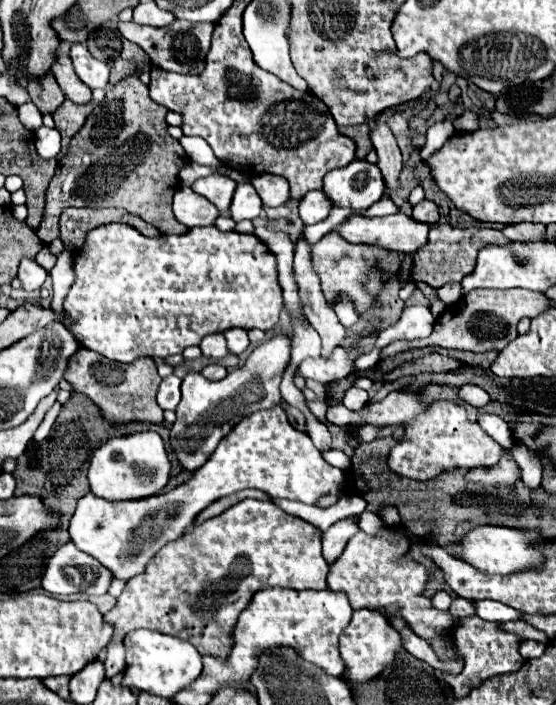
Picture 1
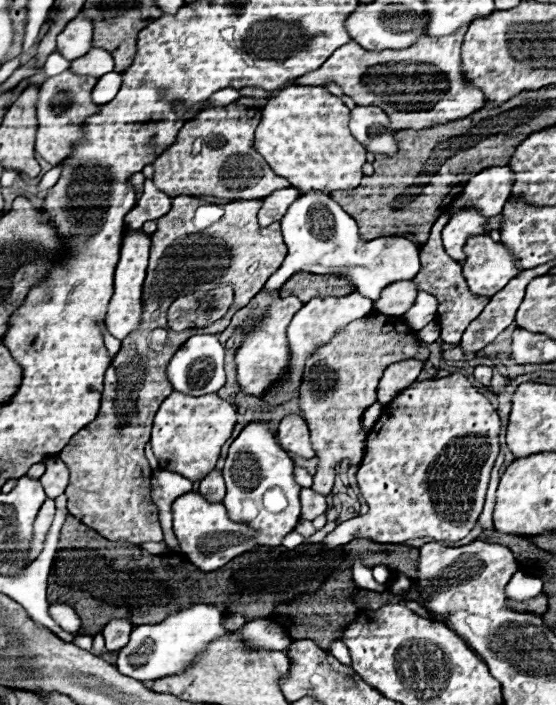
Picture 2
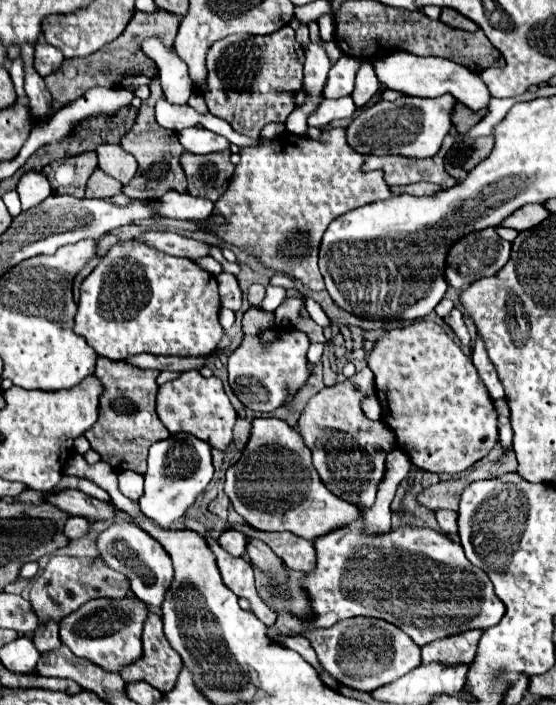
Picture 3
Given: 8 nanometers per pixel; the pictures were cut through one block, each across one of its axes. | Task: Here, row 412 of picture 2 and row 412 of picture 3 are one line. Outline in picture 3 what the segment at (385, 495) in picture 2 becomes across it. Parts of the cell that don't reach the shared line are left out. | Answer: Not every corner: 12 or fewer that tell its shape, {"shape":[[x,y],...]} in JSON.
{"shape":[[436,322],[368,354],[382,422],[426,472],[498,442],[470,356]]}

